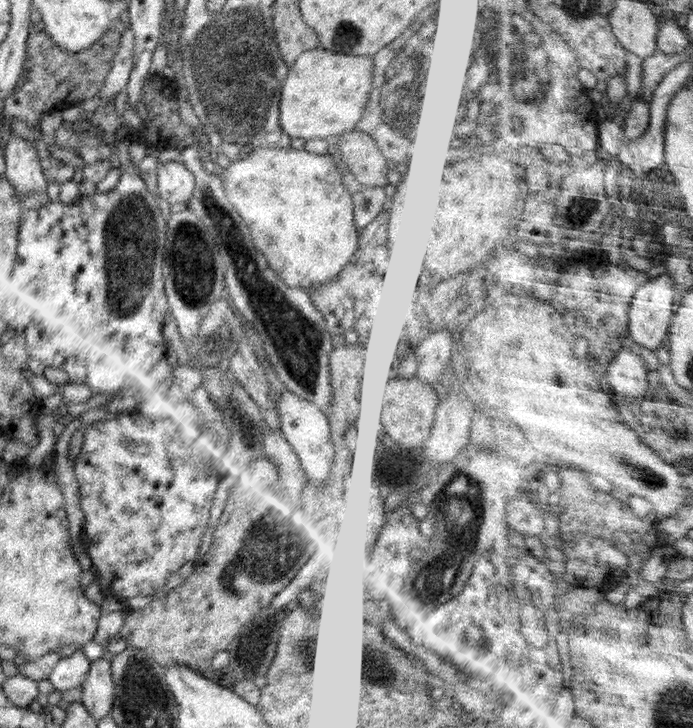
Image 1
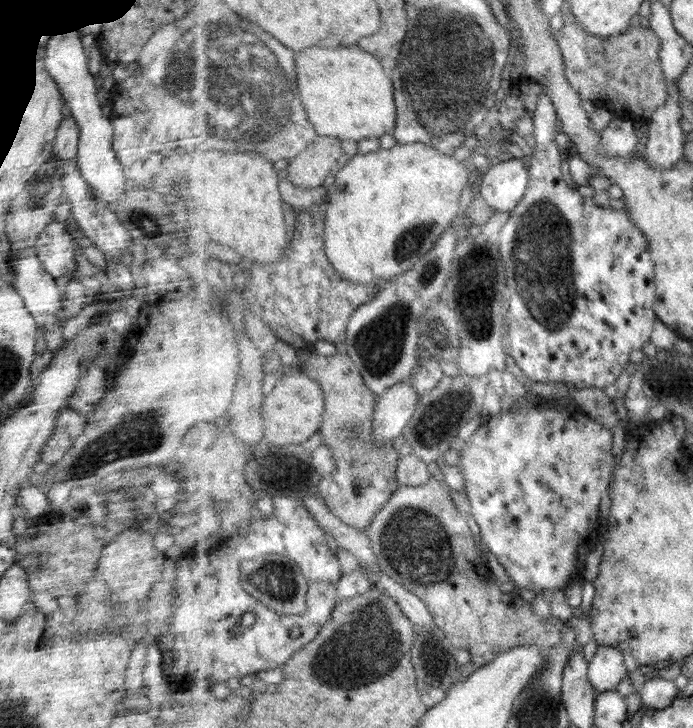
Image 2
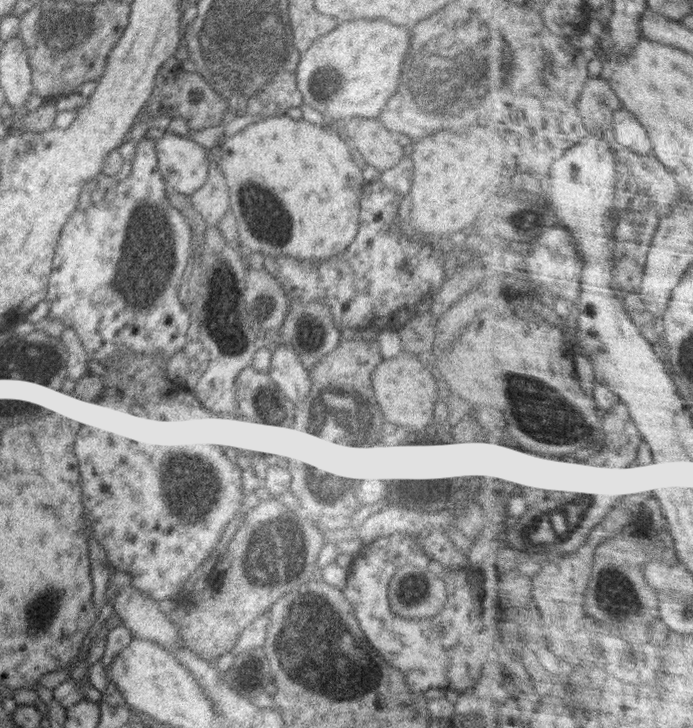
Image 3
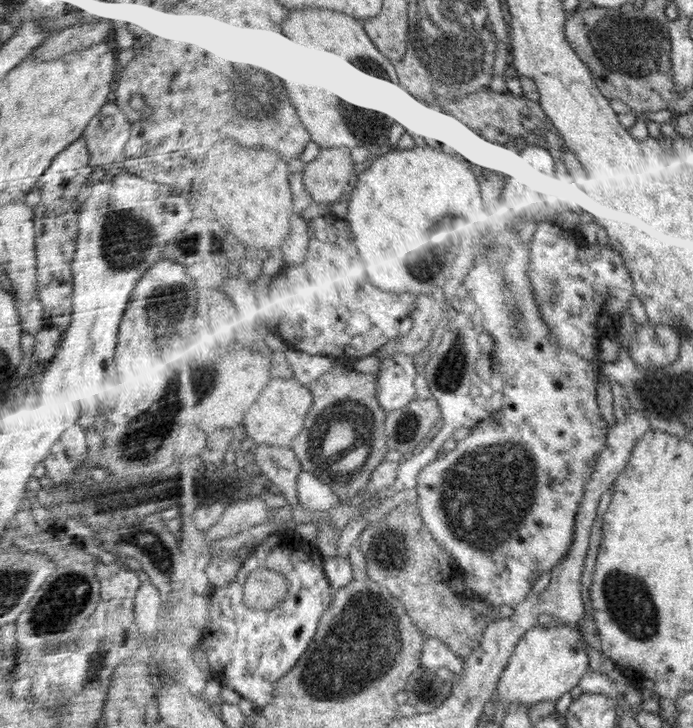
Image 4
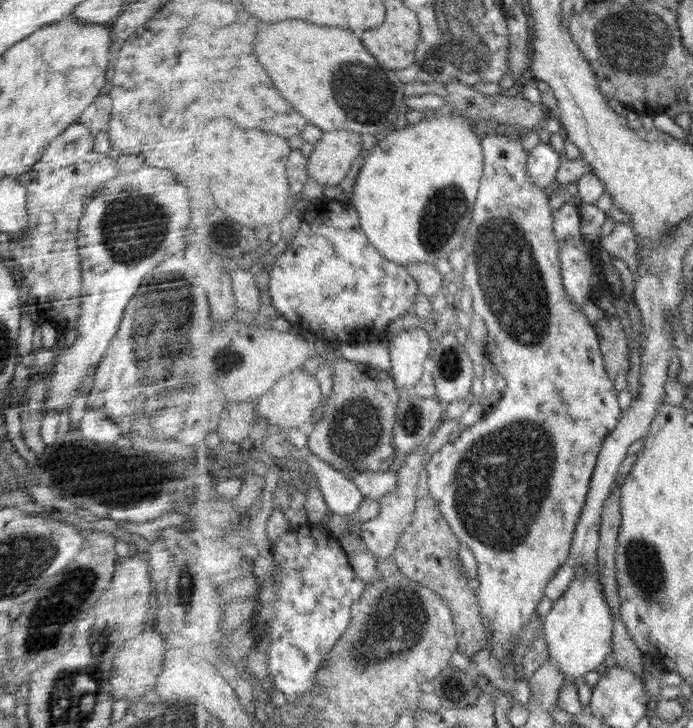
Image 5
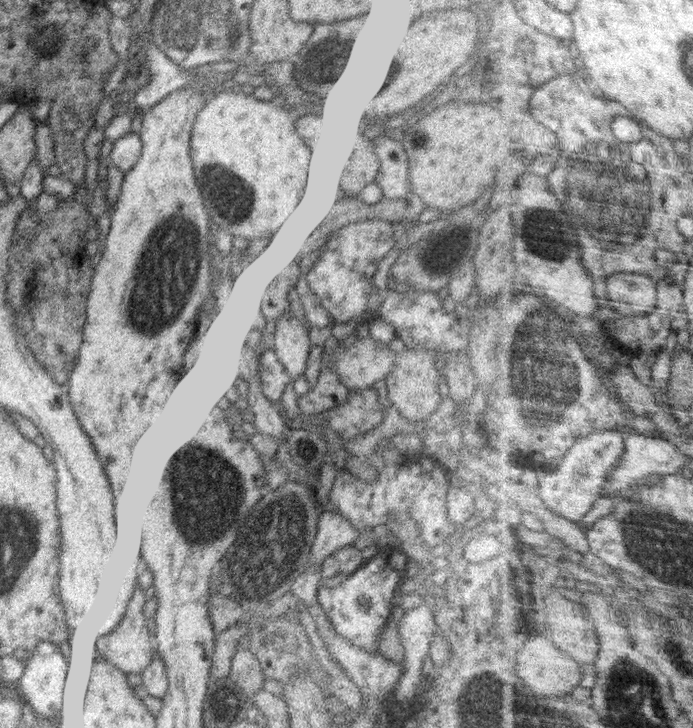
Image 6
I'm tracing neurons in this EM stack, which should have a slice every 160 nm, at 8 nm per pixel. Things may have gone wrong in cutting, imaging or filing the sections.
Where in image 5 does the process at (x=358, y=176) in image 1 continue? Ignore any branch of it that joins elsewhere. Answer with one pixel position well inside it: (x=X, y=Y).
(x=331, y=159)

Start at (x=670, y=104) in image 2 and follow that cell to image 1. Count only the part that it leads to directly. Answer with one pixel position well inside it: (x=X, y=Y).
(x=24, y=170)

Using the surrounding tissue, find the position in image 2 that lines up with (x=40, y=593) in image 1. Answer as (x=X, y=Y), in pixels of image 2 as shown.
(x=642, y=591)

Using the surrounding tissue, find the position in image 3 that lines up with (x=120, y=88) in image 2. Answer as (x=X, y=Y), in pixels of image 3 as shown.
(x=574, y=72)

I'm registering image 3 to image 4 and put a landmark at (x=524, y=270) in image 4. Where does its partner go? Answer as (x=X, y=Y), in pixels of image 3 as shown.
(x=165, y=239)

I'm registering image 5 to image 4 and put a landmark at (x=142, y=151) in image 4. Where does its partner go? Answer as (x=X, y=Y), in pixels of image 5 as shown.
(x=134, y=141)

